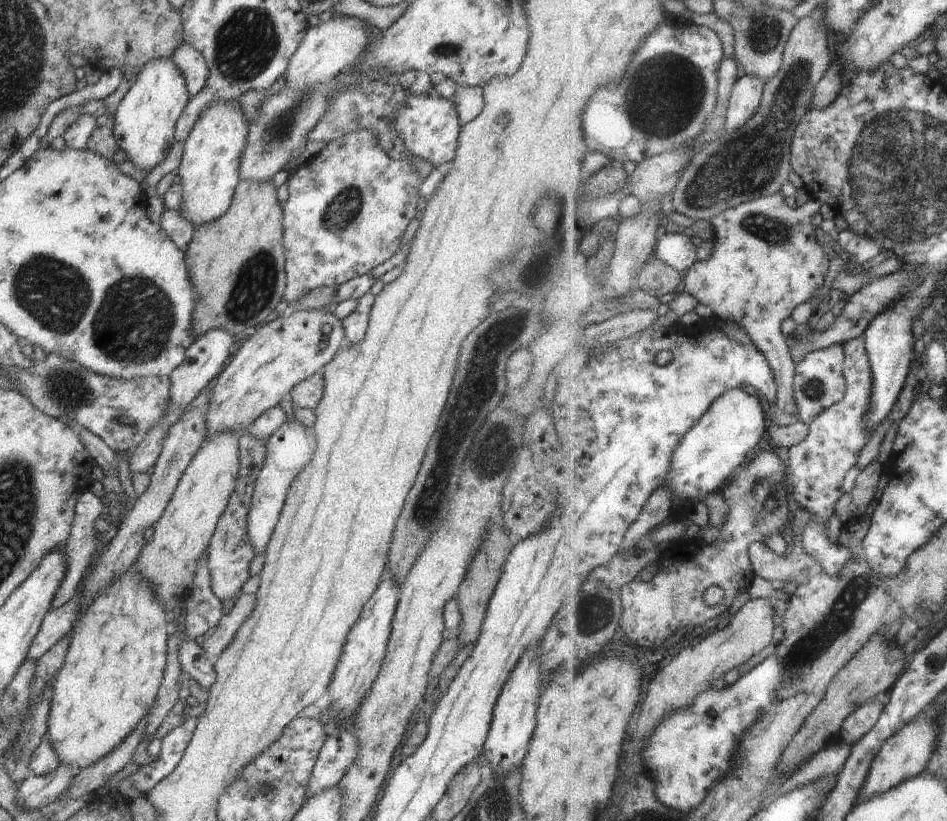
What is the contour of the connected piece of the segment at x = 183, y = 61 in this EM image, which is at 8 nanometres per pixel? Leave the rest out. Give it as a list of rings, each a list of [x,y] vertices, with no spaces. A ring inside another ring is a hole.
[[[183,42],[171,54],[170,60],[184,77],[189,96],[193,97],[198,94],[209,75],[205,58],[192,45]]]

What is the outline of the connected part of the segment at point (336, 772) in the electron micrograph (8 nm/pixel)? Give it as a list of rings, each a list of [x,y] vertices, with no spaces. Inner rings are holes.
[[[352,729],[328,736],[320,749],[311,779],[308,781],[305,803],[317,793],[338,786],[355,761],[357,752],[357,740]]]

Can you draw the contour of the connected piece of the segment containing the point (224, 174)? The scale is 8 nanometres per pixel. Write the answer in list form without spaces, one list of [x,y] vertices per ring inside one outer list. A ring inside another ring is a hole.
[[[236,99],[227,103],[218,102],[203,109],[184,141],[177,175],[183,188],[183,206],[177,212],[194,227],[220,218],[230,208],[240,182],[239,164],[246,144],[247,124]]]

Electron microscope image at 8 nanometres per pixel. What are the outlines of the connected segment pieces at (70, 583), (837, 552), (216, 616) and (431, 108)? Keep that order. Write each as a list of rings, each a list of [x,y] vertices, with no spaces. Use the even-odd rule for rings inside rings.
[[[86,490],[78,496],[78,502],[75,506],[74,524],[64,548],[65,556],[67,557],[66,576],[64,582],[56,589],[52,599],[51,610],[64,606],[75,595],[80,580],[85,576],[89,563],[101,544],[98,538],[96,538],[97,533],[94,530],[94,522],[98,517],[102,516],[102,511],[103,504],[101,498],[97,497],[93,492]]]
[[[810,522],[801,534],[805,549],[824,565],[825,571],[834,578],[841,576],[844,567],[852,560],[852,552],[830,541],[828,528]]]
[[[207,554],[201,556],[197,571],[184,598],[184,634],[188,638],[198,638],[205,632],[213,631],[223,617],[221,601],[211,589],[211,576],[206,566]]]
[[[431,87],[419,96],[407,93],[404,106],[395,114],[393,127],[404,141],[410,156],[423,158],[436,168],[454,158],[462,117],[458,116],[455,103],[445,99]]]

